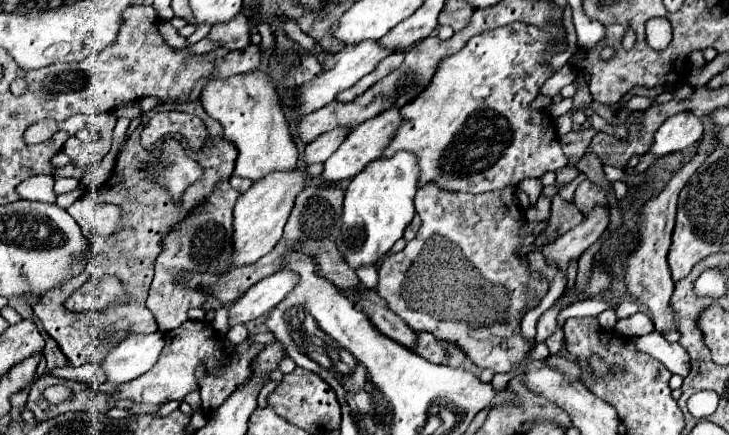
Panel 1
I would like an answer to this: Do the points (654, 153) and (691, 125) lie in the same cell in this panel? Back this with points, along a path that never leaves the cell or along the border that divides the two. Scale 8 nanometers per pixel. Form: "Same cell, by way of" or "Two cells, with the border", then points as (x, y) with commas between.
Same cell, by way of (672, 140)

